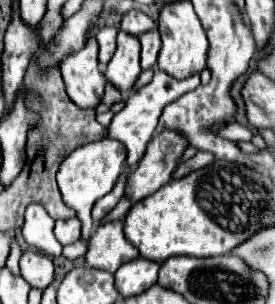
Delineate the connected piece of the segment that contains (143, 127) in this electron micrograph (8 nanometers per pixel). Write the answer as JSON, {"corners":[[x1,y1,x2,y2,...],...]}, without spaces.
{"corners":[[156,69,154,79,146,87,142,87,142,91,130,91,130,95,126,95,126,107,112,117,112,123,106,129,106,139,122,141,128,147,126,163,136,163,138,165,140,157,146,151,148,141,154,137,154,129,158,125,158,117,162,113,162,107,166,103,172,103,174,99,182,97,184,93,196,89,198,85,200,85,200,75,192,75,192,77,184,79,184,81,176,81,170,75,166,75,164,71]]}

